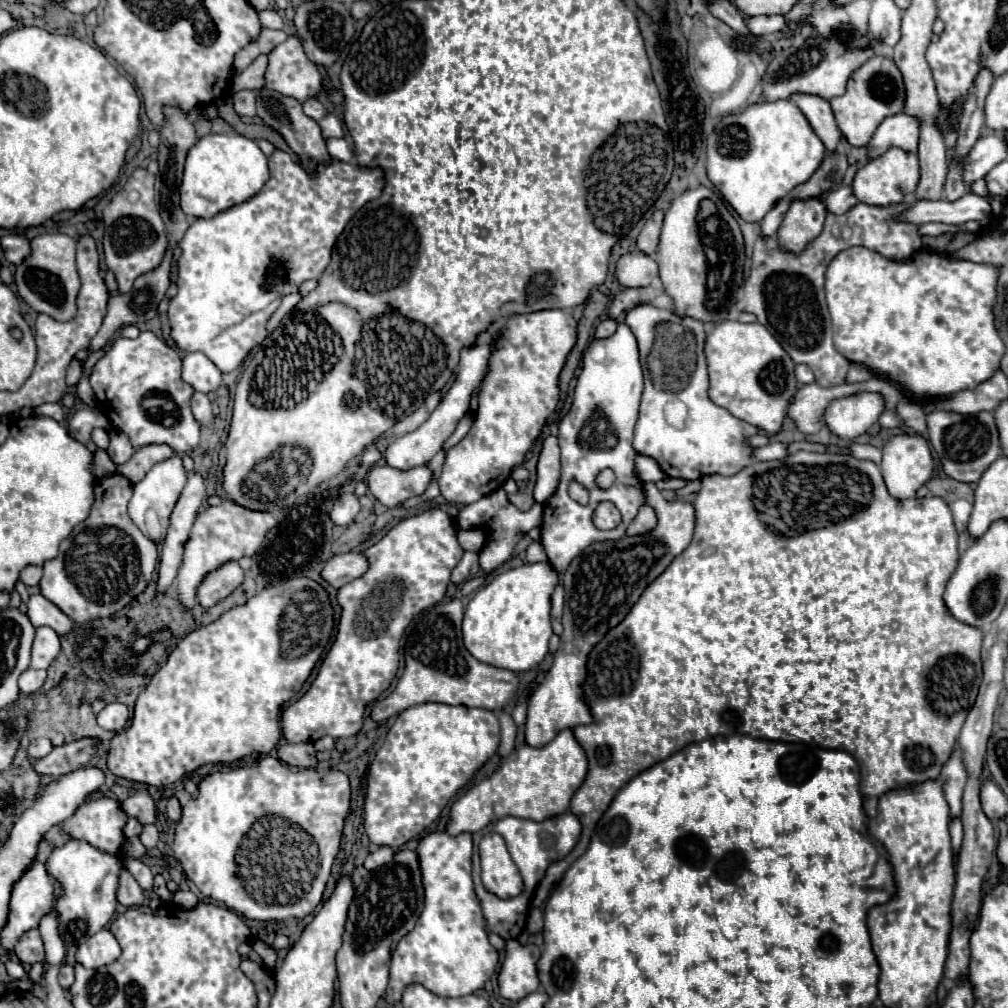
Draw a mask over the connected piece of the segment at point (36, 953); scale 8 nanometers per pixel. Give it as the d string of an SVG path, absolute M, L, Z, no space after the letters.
M30 929L28 933L24 933L22 939L18 941L14 953L16 953L16 957L18 957L24 965L46 963L44 941L42 941L42 937L40 937L40 931L38 931L38 929Z

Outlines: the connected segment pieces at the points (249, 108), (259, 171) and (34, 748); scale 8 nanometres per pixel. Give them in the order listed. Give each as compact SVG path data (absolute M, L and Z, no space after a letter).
M250 89L250 91L240 91L234 93L234 109L238 111L238 115L256 115L256 97L258 91Z
M234 133L206 135L188 153L180 187L180 207L188 217L210 219L254 197L268 179L268 161L256 141Z
M36 737L36 739L32 739L30 745L28 745L28 757L30 757L30 759L42 759L42 757L46 757L50 751L52 751L52 745L50 745L50 741L48 741L46 737Z

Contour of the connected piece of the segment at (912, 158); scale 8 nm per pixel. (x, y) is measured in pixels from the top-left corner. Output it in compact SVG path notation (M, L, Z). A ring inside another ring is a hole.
M892 147L884 155L870 159L862 169L858 169L852 189L854 189L854 195L858 197L858 201L868 203L868 205L886 207L886 205L896 205L900 201L910 199L918 185L918 179L920 179L918 157L914 153L906 153L902 149Z

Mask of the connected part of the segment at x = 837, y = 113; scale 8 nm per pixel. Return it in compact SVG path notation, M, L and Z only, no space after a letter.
M872 57L870 61L860 65L850 75L848 85L846 85L846 93L840 95L840 97L830 99L838 129L848 139L850 145L854 145L854 147L868 145L868 141L876 133L878 125L886 117L896 115L896 113L902 111L904 97L906 97L906 91L902 95L902 87L904 87L902 73L898 71L898 67L894 65L894 61L890 57Z

